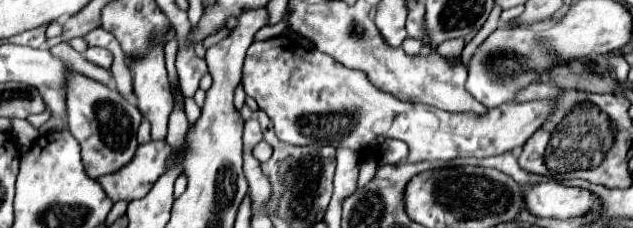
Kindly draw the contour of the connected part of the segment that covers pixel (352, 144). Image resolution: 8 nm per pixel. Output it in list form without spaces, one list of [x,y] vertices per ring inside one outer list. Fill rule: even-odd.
[[[275,37],[275,39],[269,39],[269,41],[261,41],[261,43],[253,43],[247,51],[247,57],[245,57],[245,65],[243,65],[243,77],[241,77],[241,83],[245,87],[245,93],[251,95],[257,103],[259,103],[259,109],[263,109],[269,119],[273,121],[275,125],[275,135],[285,141],[285,143],[291,143],[291,145],[297,145],[297,147],[305,147],[305,145],[331,145],[331,147],[347,147],[347,149],[353,149],[353,151],[359,151],[359,147],[369,147],[369,143],[373,139],[377,139],[377,135],[381,137],[395,137],[395,139],[401,139],[409,145],[409,163],[419,163],[419,161],[451,161],[451,159],[457,159],[457,157],[493,157],[493,155],[501,155],[501,153],[507,153],[507,151],[513,151],[515,147],[523,147],[527,137],[535,133],[535,129],[539,129],[545,121],[545,117],[549,115],[549,103],[545,101],[533,101],[533,103],[503,103],[499,107],[493,107],[493,109],[487,109],[485,115],[473,115],[473,111],[467,111],[467,113],[449,113],[449,111],[439,111],[435,107],[427,107],[427,105],[413,105],[413,103],[403,103],[399,99],[395,99],[393,95],[387,95],[383,91],[379,91],[363,71],[359,69],[349,69],[349,67],[343,67],[339,61],[331,59],[329,55],[313,49],[313,51],[307,51],[305,47],[301,47],[297,41],[291,41],[289,37]]]

